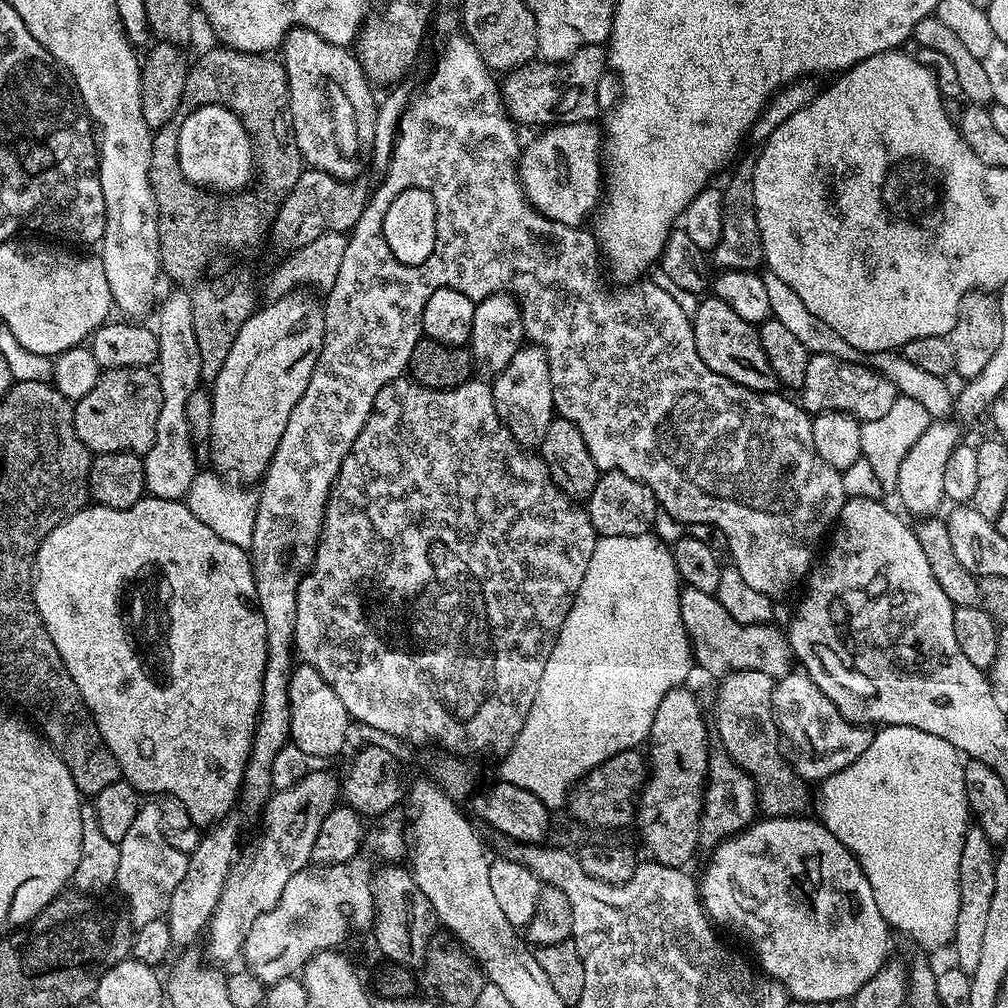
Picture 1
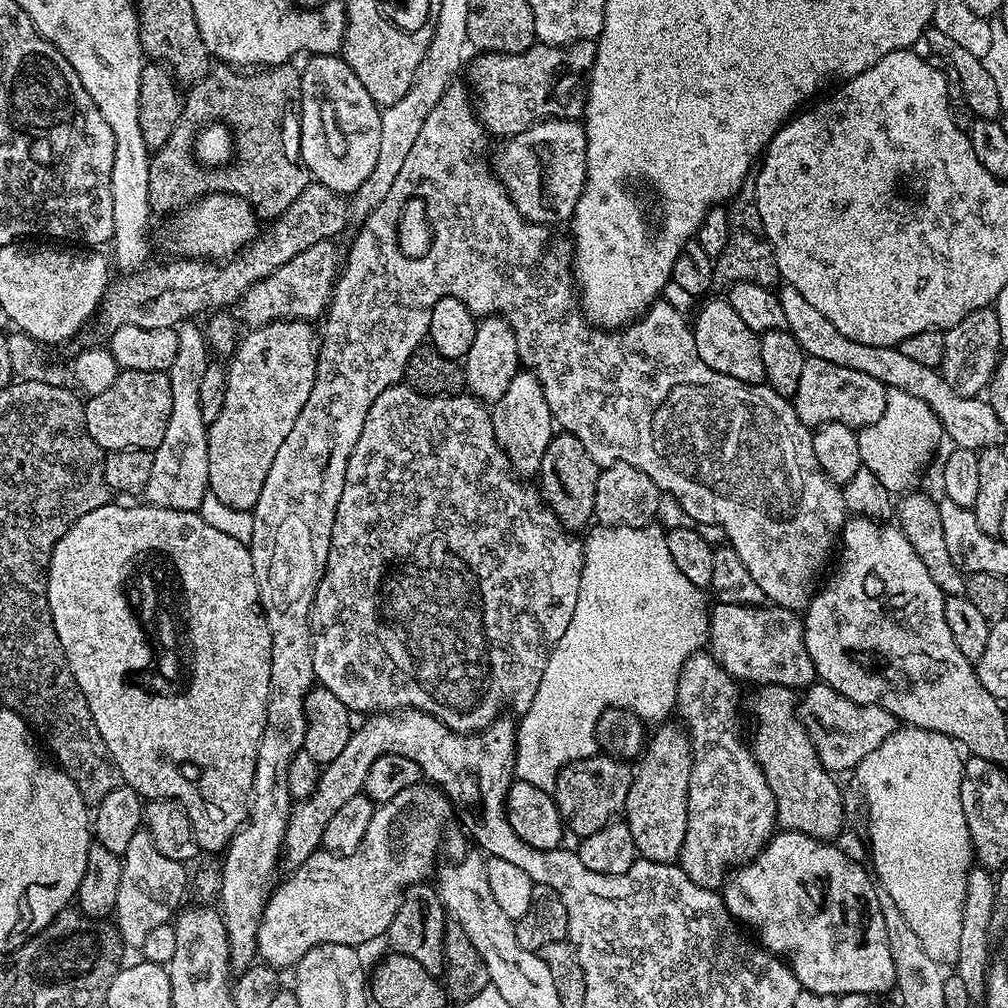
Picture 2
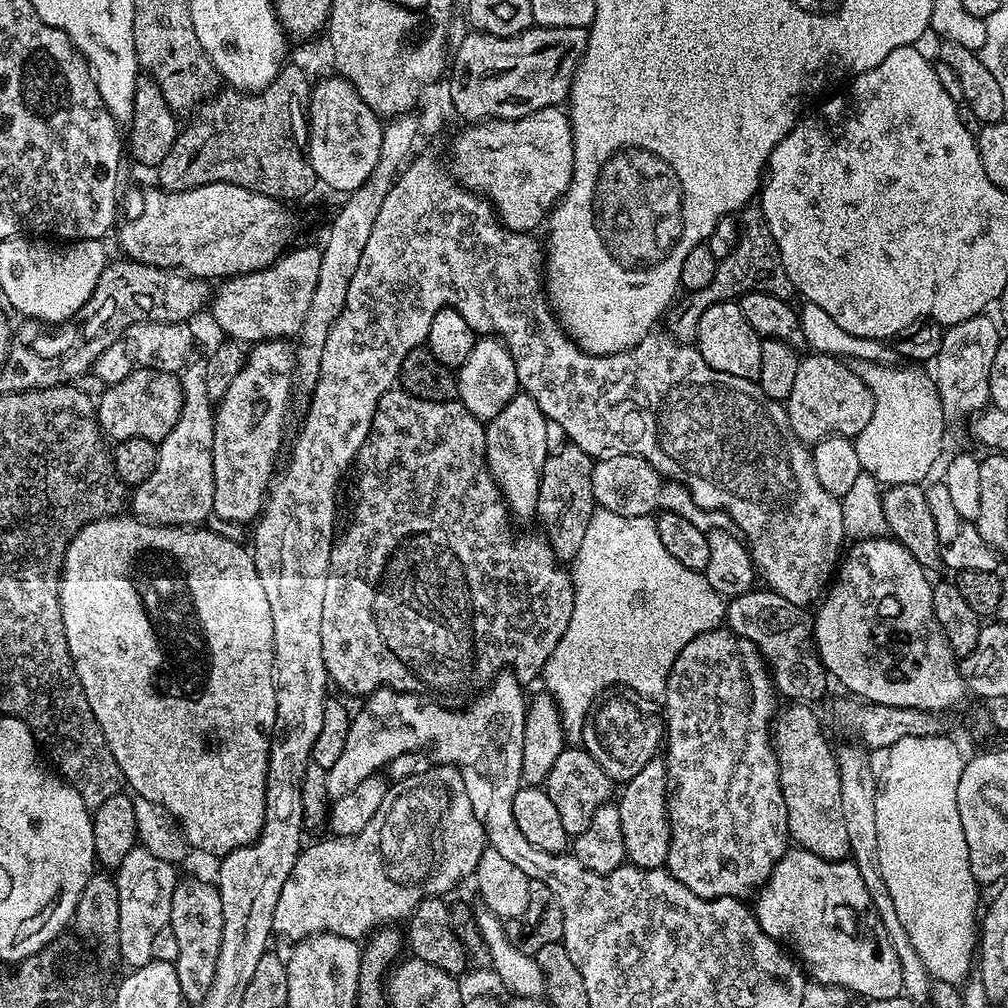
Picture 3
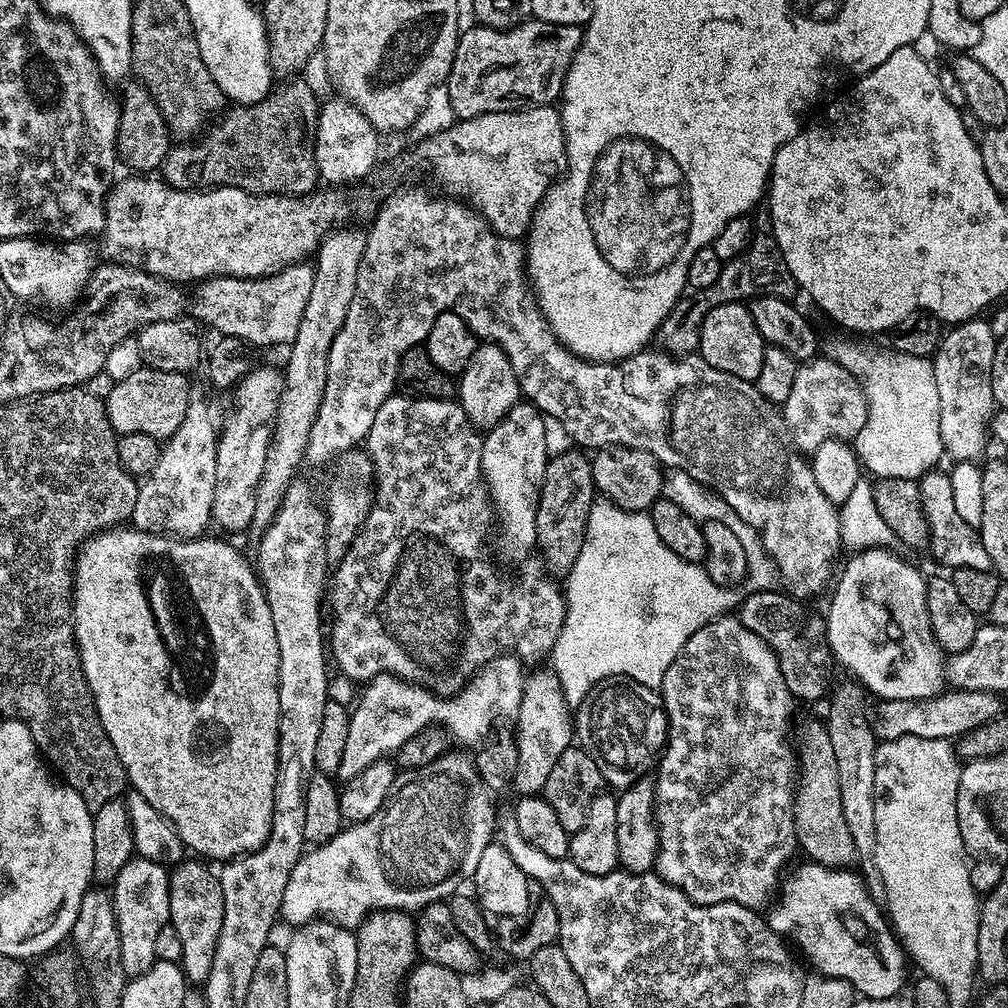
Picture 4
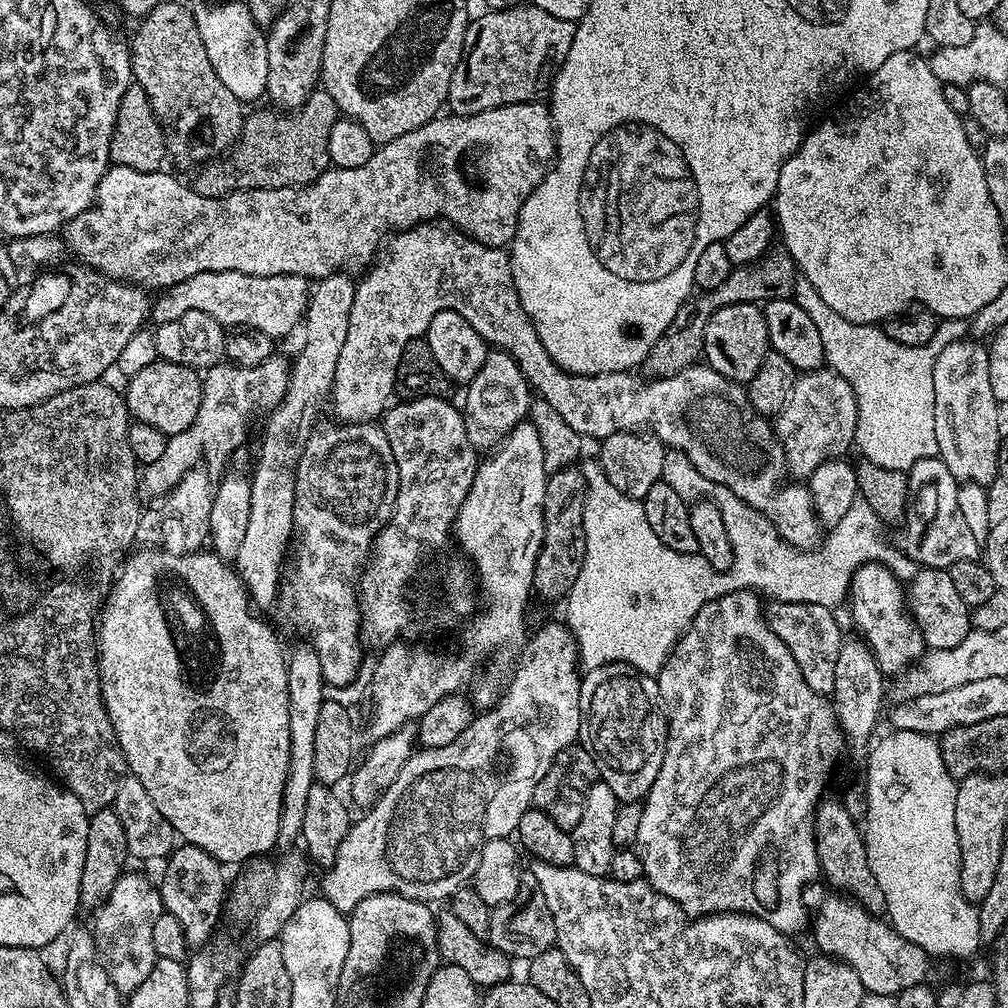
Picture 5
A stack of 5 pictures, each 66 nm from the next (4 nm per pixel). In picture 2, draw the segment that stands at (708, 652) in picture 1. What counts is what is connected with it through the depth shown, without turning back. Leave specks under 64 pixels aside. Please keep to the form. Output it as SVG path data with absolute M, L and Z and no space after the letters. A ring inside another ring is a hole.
M713 603L708 613L707 647L733 679L753 680L756 686L777 684L795 690L817 683L816 667L804 645L801 613L777 604Z

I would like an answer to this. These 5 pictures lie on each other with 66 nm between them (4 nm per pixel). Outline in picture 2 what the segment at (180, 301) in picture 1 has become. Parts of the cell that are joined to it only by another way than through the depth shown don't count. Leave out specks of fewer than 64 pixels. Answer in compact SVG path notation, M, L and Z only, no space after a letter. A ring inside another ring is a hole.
M184 322L175 329L176 353L172 365L168 368L168 381L172 405L170 406L170 422L166 422L166 434L162 434L162 442L152 452L154 470L150 470L150 482L146 482L143 499L155 508L173 508L183 512L195 512L199 509L204 497L209 495L208 487L208 424L204 420L204 412L200 409L200 387L204 384L204 375L208 372L208 356L210 349L203 331L195 328L195 323Z

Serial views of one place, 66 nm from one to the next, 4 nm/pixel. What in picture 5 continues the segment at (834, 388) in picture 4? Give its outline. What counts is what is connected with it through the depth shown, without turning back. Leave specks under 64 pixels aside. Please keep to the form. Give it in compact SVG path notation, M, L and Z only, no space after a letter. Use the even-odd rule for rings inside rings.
M827 366L813 372L797 375L796 385L786 402L786 406L774 420L776 437L780 439L780 445L784 447L788 471L796 478L812 476L814 470L818 470L818 466L822 466L822 462L843 457L845 455L844 451L848 447L851 449L856 443L857 426L858 402L854 390L850 386L850 382L846 382L846 378L842 378Z

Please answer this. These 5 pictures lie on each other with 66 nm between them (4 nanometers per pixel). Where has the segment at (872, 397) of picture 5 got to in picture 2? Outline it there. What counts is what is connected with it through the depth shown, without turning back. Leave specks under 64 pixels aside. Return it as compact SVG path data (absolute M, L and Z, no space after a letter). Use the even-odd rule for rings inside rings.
M894 388L886 398L882 418L859 429L860 463L882 482L888 492L903 494L913 487L916 471L931 458L932 451L939 446L940 440L942 441L942 429L934 410L930 410L922 398Z

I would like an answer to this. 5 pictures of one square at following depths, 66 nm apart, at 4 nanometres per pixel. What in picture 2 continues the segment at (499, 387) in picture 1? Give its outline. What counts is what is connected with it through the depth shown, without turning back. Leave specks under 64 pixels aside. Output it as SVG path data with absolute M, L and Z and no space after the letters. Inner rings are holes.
M527 370L517 371L510 382L506 394L491 405L494 438L508 455L513 469L521 477L532 478L539 473L542 454L546 454L546 446L554 435L554 421L550 406L546 406L546 394L542 394L542 386L534 373Z

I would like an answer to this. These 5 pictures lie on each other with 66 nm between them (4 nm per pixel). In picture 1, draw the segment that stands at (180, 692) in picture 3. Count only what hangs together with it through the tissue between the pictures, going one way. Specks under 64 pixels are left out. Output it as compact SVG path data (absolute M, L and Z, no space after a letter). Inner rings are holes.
M145 495L143 500L129 508L107 508L93 503L81 508L73 516L67 516L52 531L52 535L42 541L34 557L30 591L66 670L70 670L70 678L74 678L85 706L96 720L106 746L118 762L123 779L133 784L141 794L165 792L165 797L182 802L182 806L190 810L190 818L194 818L202 830L208 830L224 820L231 813L228 811L235 806L236 796L238 800L238 793L244 787L244 771L252 752L267 660L266 623L259 607L252 605L251 608L248 605L248 600L257 599L256 574L249 553L214 534L210 527L194 516L187 503L178 500Z

